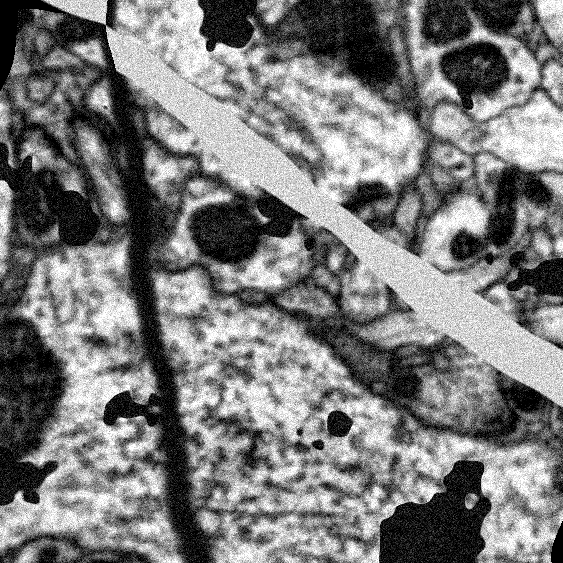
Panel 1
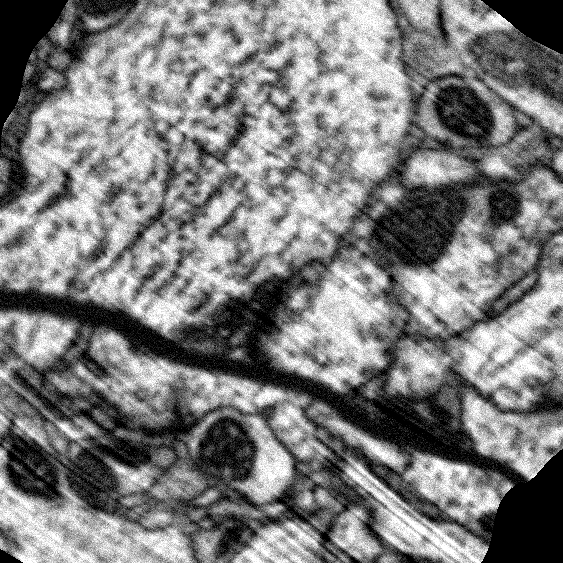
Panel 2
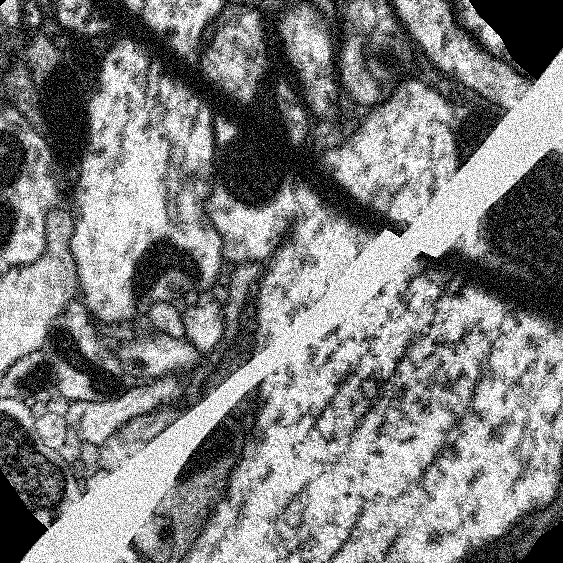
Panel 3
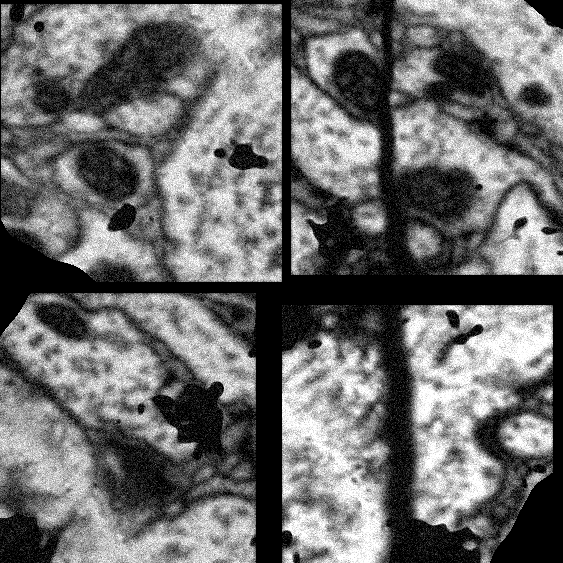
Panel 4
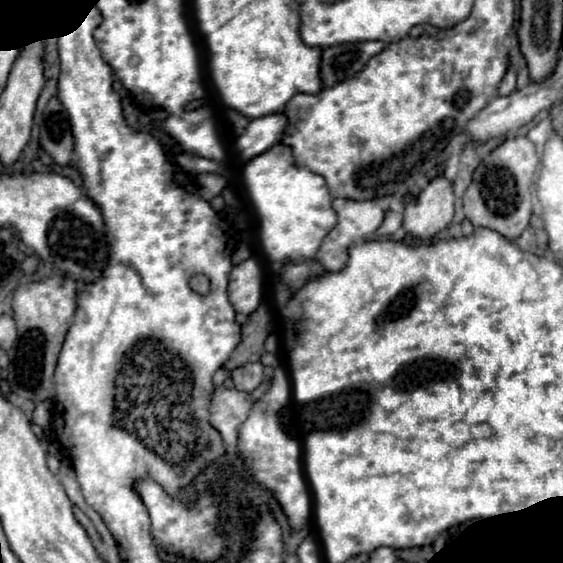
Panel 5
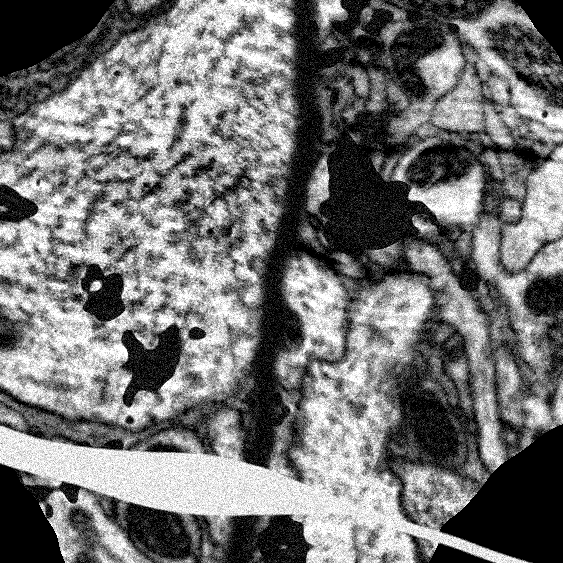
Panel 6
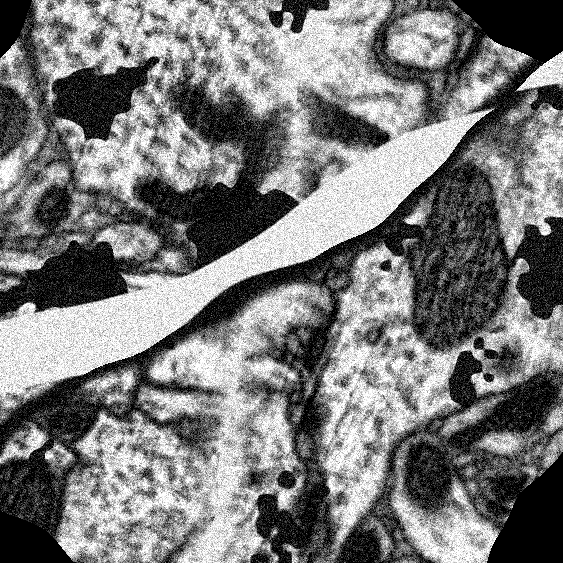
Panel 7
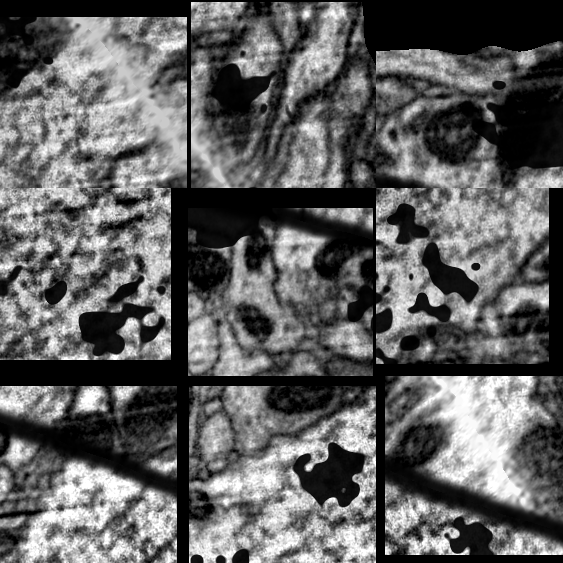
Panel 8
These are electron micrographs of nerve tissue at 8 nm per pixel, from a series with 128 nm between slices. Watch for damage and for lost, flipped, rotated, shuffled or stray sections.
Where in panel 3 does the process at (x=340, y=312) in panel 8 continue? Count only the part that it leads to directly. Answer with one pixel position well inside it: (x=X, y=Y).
(x=166, y=317)

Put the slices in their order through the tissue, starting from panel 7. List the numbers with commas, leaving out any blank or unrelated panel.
7, 5, 4, 2, 6, 1, 3, 8

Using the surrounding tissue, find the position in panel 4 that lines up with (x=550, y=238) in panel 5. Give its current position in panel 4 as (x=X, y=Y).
(x=145, y=239)

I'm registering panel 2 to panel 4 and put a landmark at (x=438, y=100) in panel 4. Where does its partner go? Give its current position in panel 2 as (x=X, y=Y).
(x=131, y=451)

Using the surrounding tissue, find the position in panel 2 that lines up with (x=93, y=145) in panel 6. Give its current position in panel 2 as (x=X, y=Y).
(x=127, y=104)

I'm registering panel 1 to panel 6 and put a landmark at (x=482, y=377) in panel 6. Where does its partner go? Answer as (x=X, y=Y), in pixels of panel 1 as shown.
(x=384, y=40)

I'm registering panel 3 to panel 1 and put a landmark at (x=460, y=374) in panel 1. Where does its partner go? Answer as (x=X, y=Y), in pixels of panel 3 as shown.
(x=192, y=464)

